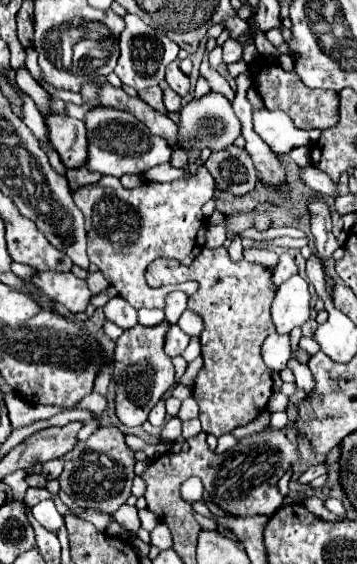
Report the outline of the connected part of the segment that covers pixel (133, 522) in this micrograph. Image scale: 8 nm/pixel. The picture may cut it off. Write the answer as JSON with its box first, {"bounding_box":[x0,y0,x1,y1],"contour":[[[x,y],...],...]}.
{"bounding_box":[114,504,140,534],"contour":[[[124,504],[122,508],[116,510],[114,518],[118,520],[118,524],[126,526],[128,532],[134,532],[134,534],[136,534],[138,528],[140,528],[140,518],[138,518],[138,510],[136,510],[136,506],[128,506],[128,504]]]}

